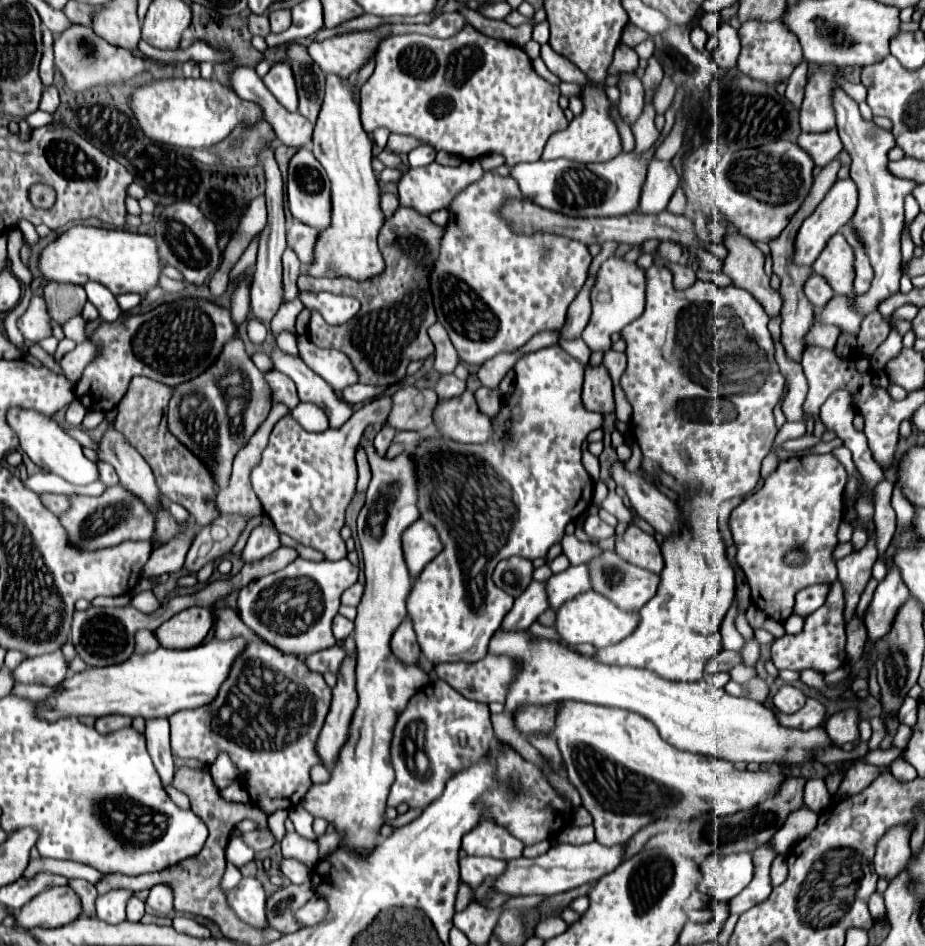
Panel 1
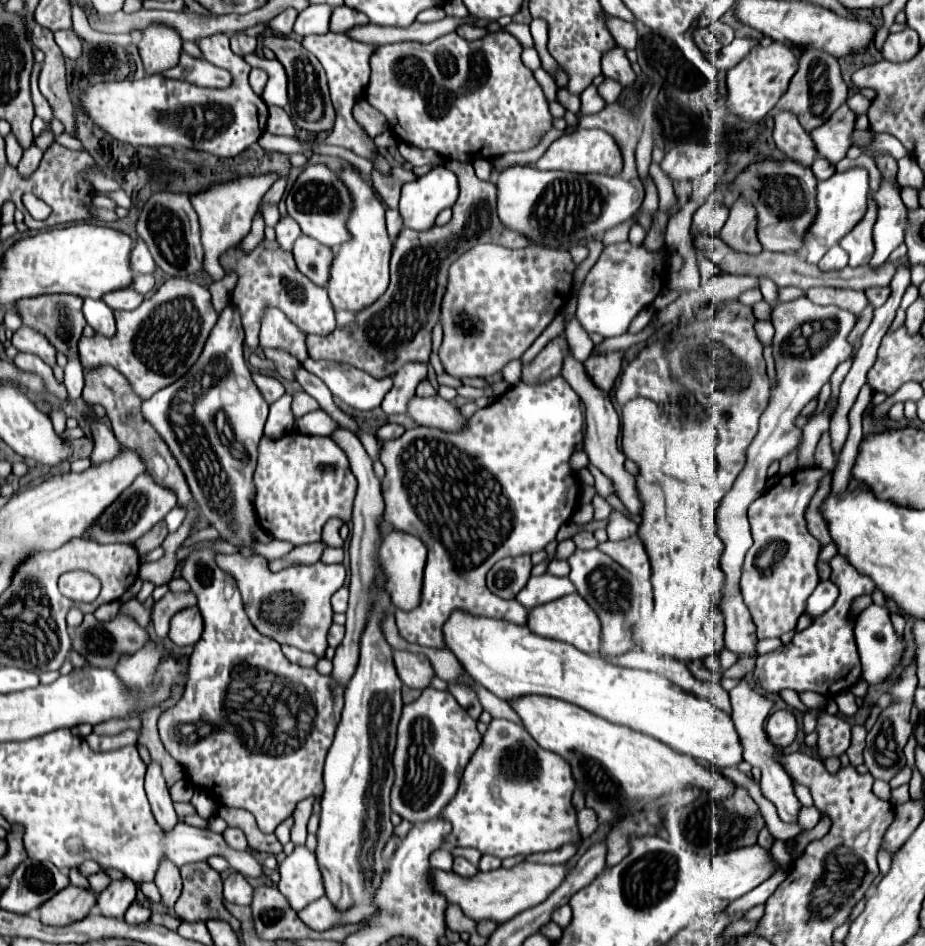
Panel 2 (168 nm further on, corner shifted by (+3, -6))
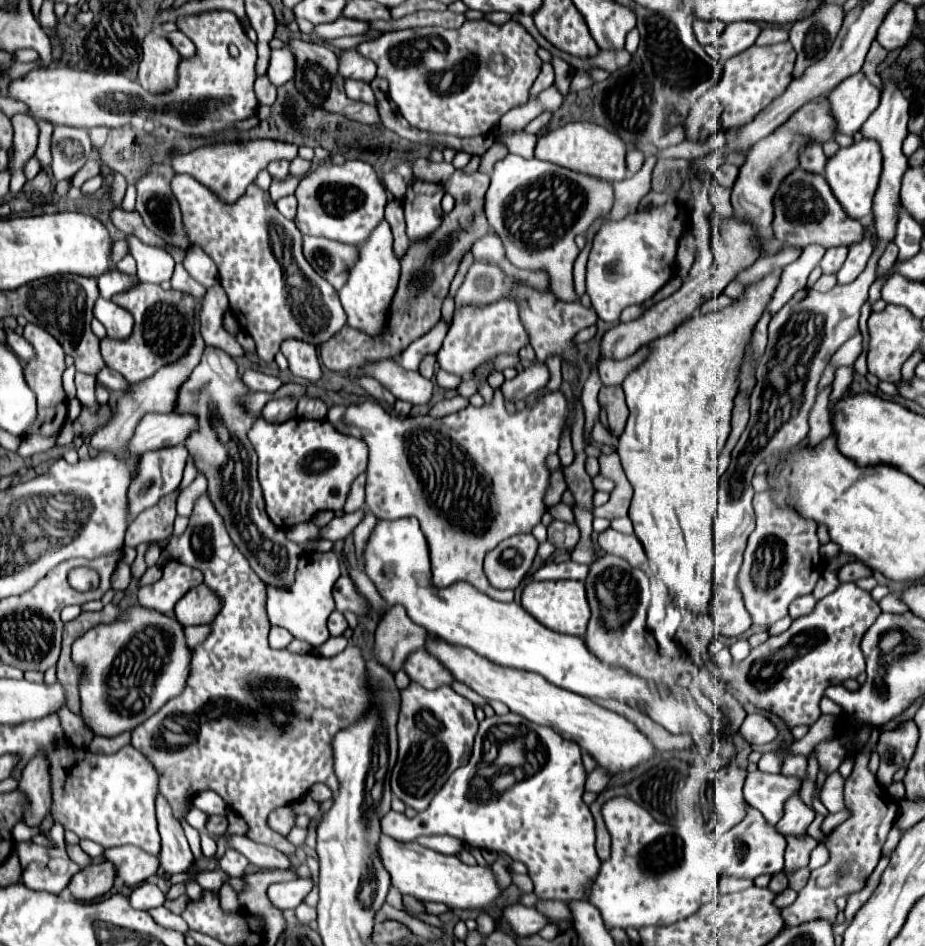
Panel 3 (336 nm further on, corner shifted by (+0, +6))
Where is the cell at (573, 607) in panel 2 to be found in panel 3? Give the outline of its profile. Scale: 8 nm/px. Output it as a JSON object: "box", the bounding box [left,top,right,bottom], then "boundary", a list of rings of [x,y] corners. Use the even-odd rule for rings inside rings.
{"box":[522,580,590,636],"boundary":[[[556,580],[556,582],[530,582],[522,592],[522,606],[528,614],[532,614],[540,624],[548,626],[550,630],[572,634],[572,636],[586,636],[590,608],[584,592],[584,582],[578,580]]]}

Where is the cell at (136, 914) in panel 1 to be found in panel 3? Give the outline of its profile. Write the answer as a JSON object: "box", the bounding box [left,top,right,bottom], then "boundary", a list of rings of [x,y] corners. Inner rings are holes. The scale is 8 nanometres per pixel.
{"box":[130,882,166,910],"boundary":[[[144,882],[130,894],[130,906],[134,910],[152,910],[156,906],[162,906],[166,896],[160,892],[160,888],[154,882]]]}

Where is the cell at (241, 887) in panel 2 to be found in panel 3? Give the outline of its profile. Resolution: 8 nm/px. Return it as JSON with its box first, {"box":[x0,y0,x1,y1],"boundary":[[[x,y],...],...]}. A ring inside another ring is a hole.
{"box":[220,848,248,876],"boundary":[[[230,848],[226,850],[226,854],[220,860],[220,868],[228,874],[228,876],[244,876],[244,870],[248,866],[248,860],[244,860],[244,856],[240,856],[238,852],[232,852]]]}

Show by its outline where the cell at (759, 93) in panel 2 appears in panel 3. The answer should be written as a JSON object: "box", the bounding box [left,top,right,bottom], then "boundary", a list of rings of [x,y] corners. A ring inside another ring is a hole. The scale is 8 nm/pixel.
{"box":[716,42,796,126],"boundary":[[[780,42],[772,46],[750,46],[738,56],[730,58],[724,64],[724,74],[720,84],[716,86],[718,100],[724,106],[722,126],[740,126],[752,120],[758,112],[762,112],[776,96],[782,96],[792,80],[792,64],[796,60],[796,52],[790,42]]]}

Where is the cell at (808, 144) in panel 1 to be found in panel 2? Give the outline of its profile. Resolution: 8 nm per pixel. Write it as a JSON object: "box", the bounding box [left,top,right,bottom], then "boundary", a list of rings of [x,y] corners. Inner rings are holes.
{"box":[811,104,857,164],"boundary":[[[843,104],[825,124],[811,132],[817,152],[831,164],[837,164],[841,158],[847,156],[847,150],[851,148],[851,134],[855,130],[855,120],[857,114],[849,110],[847,104]]]}

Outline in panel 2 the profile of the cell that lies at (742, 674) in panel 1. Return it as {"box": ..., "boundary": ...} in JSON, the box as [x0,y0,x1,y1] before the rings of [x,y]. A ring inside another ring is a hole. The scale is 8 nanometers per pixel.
{"box":[723,654,757,678],"boundary":[[[757,654],[738,660],[733,668],[723,672],[723,678],[741,678],[752,672],[755,668]]]}

